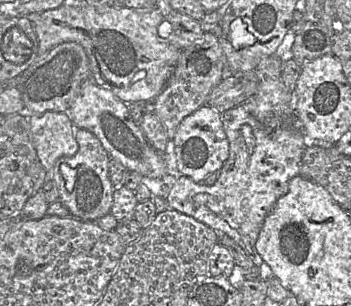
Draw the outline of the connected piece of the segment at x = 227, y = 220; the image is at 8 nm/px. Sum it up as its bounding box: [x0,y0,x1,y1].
[166,104,308,267]

